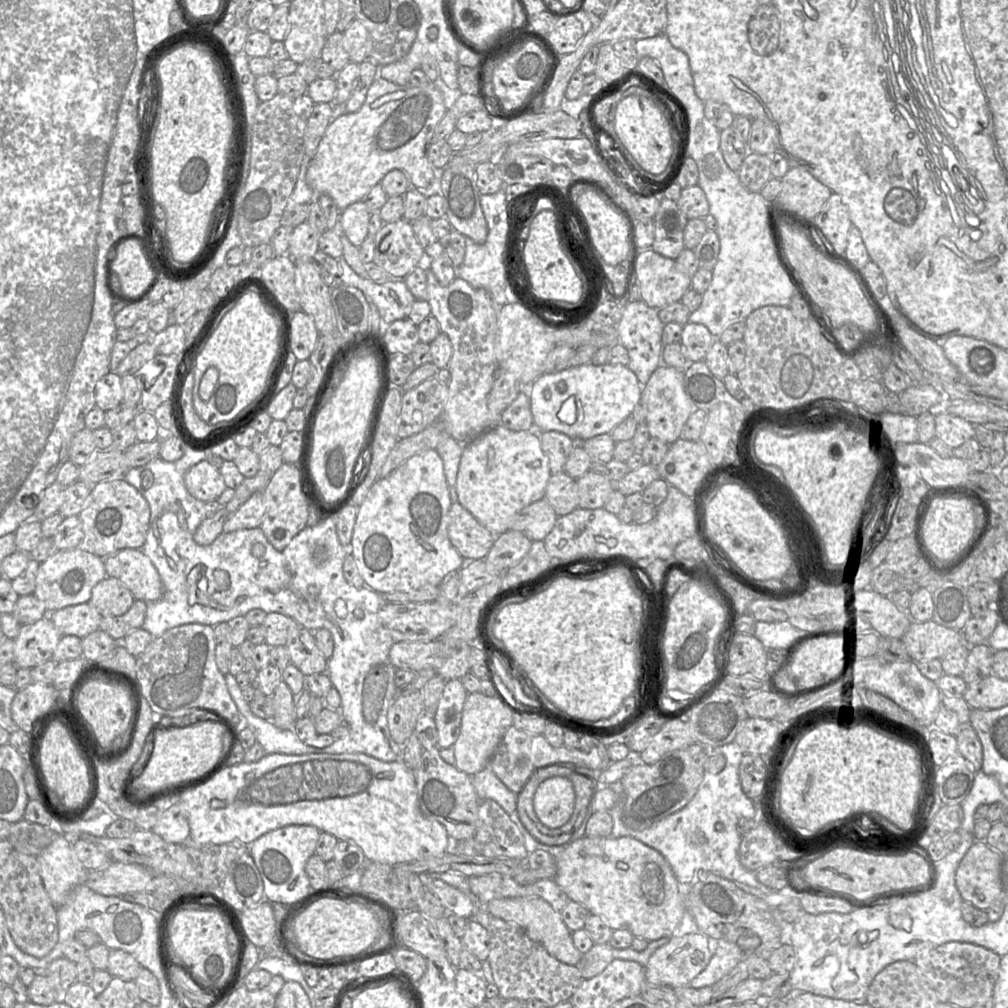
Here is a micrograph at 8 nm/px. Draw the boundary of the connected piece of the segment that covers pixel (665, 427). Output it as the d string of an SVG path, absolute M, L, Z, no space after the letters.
M661 364L642 386L640 403L646 411L646 424L652 438L670 445L681 438L681 432L695 410L684 388L684 370Z

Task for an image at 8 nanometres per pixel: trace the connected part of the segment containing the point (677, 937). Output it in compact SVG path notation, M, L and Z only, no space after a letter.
M676 933L669 941L657 948L649 958L645 968L645 980L649 984L680 988L700 974L709 964L715 949L717 939L698 933Z

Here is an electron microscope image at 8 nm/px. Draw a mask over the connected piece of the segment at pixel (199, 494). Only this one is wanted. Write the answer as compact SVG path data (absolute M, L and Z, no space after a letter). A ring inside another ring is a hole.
M206 460L188 469L184 476L184 484L192 497L204 502L217 501L227 488L220 469Z

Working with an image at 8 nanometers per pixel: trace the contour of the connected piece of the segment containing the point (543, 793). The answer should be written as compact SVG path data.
M562 776L543 781L533 798L533 809L538 820L548 828L559 828L571 818L575 806L572 782Z

